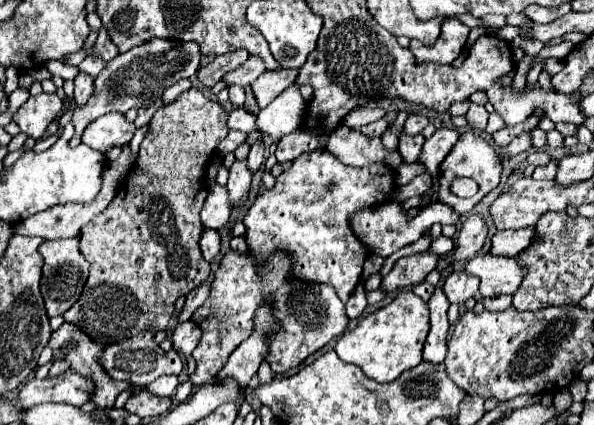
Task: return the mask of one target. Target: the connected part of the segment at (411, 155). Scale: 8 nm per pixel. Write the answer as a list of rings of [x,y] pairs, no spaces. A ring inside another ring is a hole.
[[[400,135],[400,145],[398,145],[398,151],[400,151],[400,155],[402,155],[402,159],[406,161],[406,163],[414,163],[414,161],[418,161],[418,157],[420,157],[420,153],[422,153],[422,145],[424,145],[424,137],[422,135],[414,135],[414,137],[410,137],[410,135]]]

